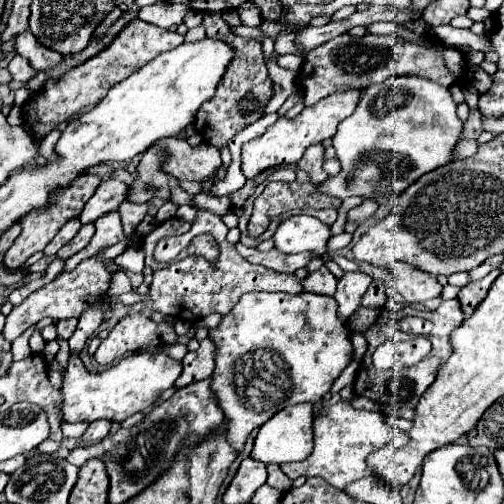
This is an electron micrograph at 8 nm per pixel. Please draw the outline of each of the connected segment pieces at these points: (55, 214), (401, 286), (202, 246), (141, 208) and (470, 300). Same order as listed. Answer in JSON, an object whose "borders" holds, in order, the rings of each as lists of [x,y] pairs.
{"borders":[[[[79,175],[79,177],[71,183],[71,187],[65,187],[65,191],[57,191],[57,195],[53,195],[53,203],[49,203],[49,207],[45,207],[45,211],[33,211],[33,215],[25,215],[25,219],[21,221],[21,229],[23,229],[23,231],[21,231],[21,235],[13,241],[13,245],[9,247],[9,251],[5,253],[3,263],[5,263],[9,269],[19,269],[33,253],[43,251],[45,245],[57,235],[59,227],[61,227],[67,219],[71,219],[71,217],[75,217],[75,215],[81,213],[83,205],[85,205],[87,199],[93,195],[93,191],[97,189],[99,183],[101,183],[99,177],[95,177],[95,175]]],[[[399,263],[395,277],[397,277],[397,291],[403,295],[407,305],[425,303],[427,299],[439,297],[443,289],[433,275],[417,271],[417,267],[409,267],[407,263]]],[[[199,235],[199,237],[195,237],[195,239],[191,241],[189,247],[195,247],[193,253],[205,257],[205,259],[211,261],[211,263],[215,263],[215,261],[219,259],[219,247],[217,247],[217,241],[215,241],[211,235]]],[[[123,201],[119,205],[119,213],[121,213],[121,221],[123,221],[123,229],[125,235],[131,235],[135,231],[135,227],[143,221],[143,217],[147,215],[147,205],[137,205],[137,203],[129,203]]],[[[495,269],[495,271],[491,271],[487,277],[483,277],[483,279],[479,279],[479,281],[467,283],[467,285],[459,291],[459,301],[461,301],[463,313],[465,313],[467,317],[473,315],[473,311],[475,311],[477,305],[485,299],[489,287],[493,285],[493,281],[495,281],[499,275],[501,275],[501,271]]]]}

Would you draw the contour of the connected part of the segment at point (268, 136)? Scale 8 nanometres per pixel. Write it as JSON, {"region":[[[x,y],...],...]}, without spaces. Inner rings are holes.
{"region":[[[349,89],[349,91],[339,91],[339,93],[333,93],[333,95],[327,95],[317,105],[305,107],[301,111],[301,115],[295,117],[295,119],[279,117],[279,121],[273,123],[261,137],[243,145],[241,169],[243,169],[245,177],[251,179],[251,177],[255,177],[257,173],[261,173],[269,167],[277,167],[277,165],[285,165],[285,163],[297,163],[303,157],[307,147],[317,145],[325,139],[331,139],[337,131],[337,125],[345,117],[353,115],[353,111],[357,109],[357,103],[361,101],[361,91],[363,89]]]}

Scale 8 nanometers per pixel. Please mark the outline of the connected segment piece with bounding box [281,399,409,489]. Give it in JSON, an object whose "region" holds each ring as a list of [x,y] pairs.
{"region":[[[337,399],[333,405],[327,405],[327,401],[319,401],[315,405],[315,447],[313,453],[299,463],[283,463],[281,471],[289,479],[297,477],[321,477],[327,483],[331,483],[337,489],[345,489],[349,483],[369,477],[373,471],[367,465],[367,455],[389,445],[391,441],[397,443],[397,447],[403,447],[409,443],[409,435],[391,427],[387,423],[385,413],[381,411],[365,411],[365,409],[355,409],[351,401],[347,399]]]}

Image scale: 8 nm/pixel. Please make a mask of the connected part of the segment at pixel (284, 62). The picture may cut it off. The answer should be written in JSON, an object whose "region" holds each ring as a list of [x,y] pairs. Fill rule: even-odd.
{"region":[[[281,55],[279,57],[279,65],[285,67],[285,69],[291,69],[291,71],[299,71],[301,67],[301,57],[299,55]]]}

